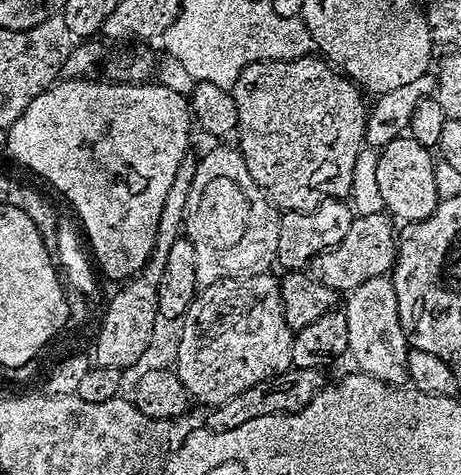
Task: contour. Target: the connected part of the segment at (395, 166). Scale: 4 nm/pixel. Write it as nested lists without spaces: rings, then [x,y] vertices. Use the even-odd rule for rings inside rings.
[[[401,137],[390,141],[385,147],[379,148],[377,159],[374,159],[376,171],[376,179],[378,191],[382,195],[382,201],[389,216],[395,217],[397,220],[404,219],[405,224],[420,223],[424,219],[428,219],[434,213],[436,204],[440,202],[441,197],[438,189],[434,185],[434,155],[427,147],[423,147],[419,141],[411,137]]]

